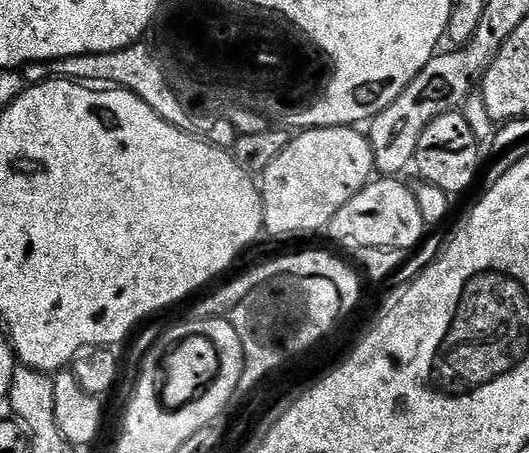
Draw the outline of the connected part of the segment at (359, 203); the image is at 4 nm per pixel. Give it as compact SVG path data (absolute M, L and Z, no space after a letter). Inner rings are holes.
M378 177L361 187L353 197L332 217L328 234L338 243L347 243L350 249L364 247L375 252L406 250L413 252L414 246L425 237L428 226L420 215L415 192L402 184L398 177Z

